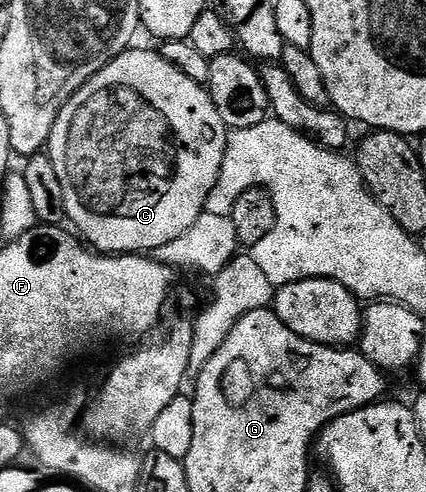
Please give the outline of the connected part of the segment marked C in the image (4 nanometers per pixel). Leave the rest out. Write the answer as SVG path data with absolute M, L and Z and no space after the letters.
M131 48L116 56L100 72L96 72L83 84L64 104L60 116L50 133L48 153L52 164L56 167L56 176L60 176L60 184L64 188L64 204L66 205L67 219L72 223L73 229L93 249L104 254L142 254L143 252L158 252L164 244L184 236L192 224L204 213L208 192L216 184L220 176L220 168L226 151L228 131L224 120L220 120L220 112L216 112L216 104L212 104L210 92L206 87L196 84L196 80L188 80L180 68L168 64L161 53L150 50L137 50Z

